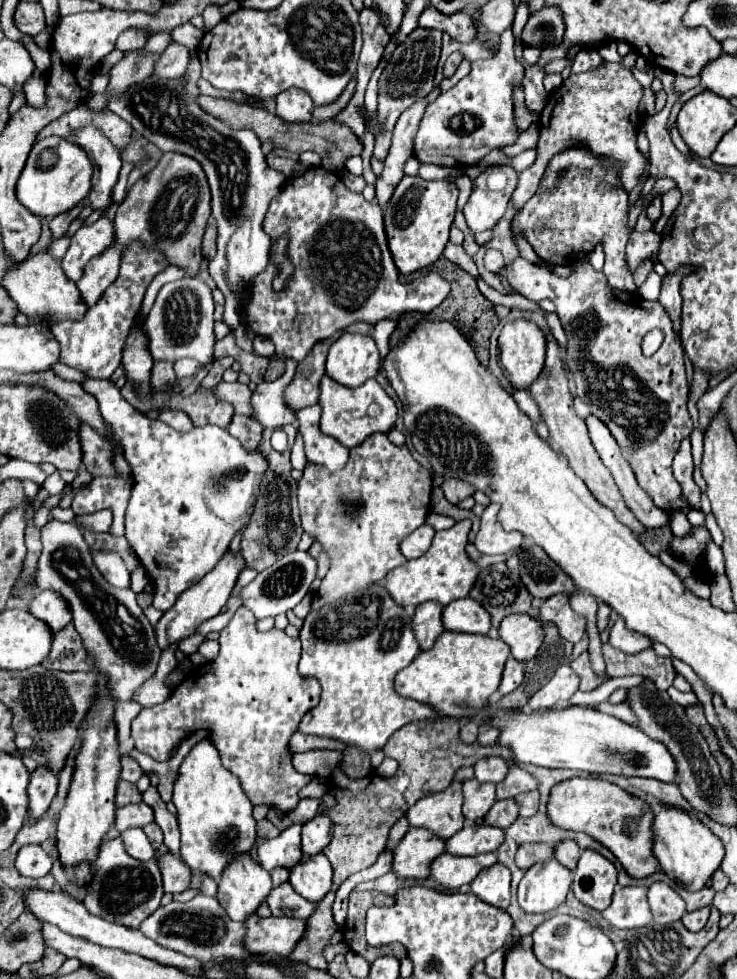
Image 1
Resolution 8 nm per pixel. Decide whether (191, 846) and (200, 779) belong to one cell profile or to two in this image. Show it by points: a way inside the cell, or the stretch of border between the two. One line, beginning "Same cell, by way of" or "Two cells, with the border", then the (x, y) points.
Same cell, by way of (200, 848), (211, 807)

